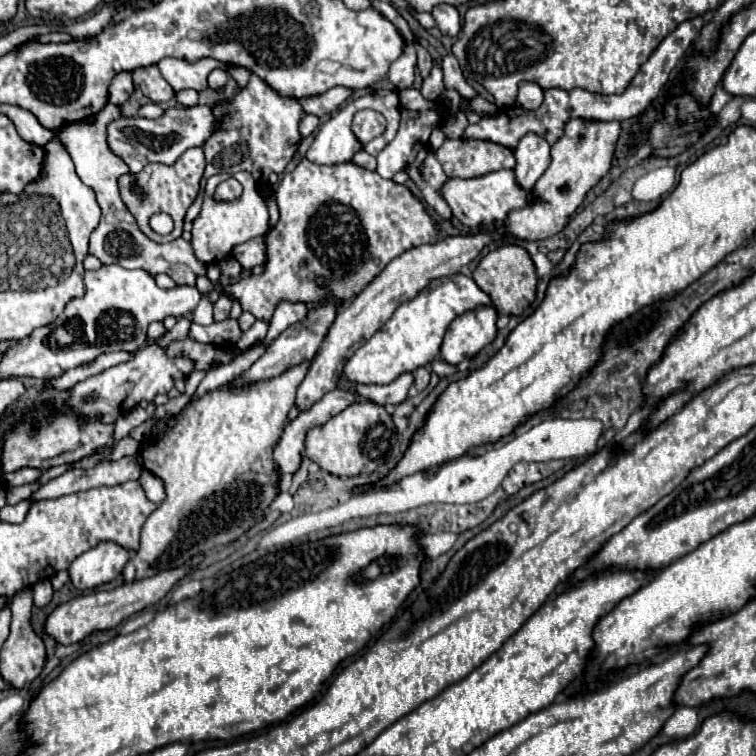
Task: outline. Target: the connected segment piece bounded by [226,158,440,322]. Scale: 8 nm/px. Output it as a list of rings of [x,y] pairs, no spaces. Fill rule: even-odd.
[[[302,158],[292,172],[286,172],[280,178],[278,188],[274,190],[274,198],[280,210],[280,218],[266,234],[264,272],[260,276],[242,278],[226,288],[226,292],[230,292],[240,302],[244,312],[250,312],[254,318],[264,322],[270,322],[280,300],[324,302],[328,294],[332,294],[338,306],[342,306],[344,302],[358,296],[364,286],[386,268],[390,260],[410,248],[434,244],[440,238],[440,226],[426,212],[426,206],[406,186],[396,184],[394,180],[384,180],[376,172],[370,172],[354,162],[318,166]],[[318,278],[324,280],[322,286],[316,284]]]

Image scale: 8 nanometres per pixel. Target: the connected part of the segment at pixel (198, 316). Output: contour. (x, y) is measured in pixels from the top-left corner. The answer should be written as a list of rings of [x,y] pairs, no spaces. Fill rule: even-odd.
[[[202,296],[200,304],[196,306],[194,314],[192,314],[192,322],[196,324],[212,324],[212,302],[208,296]]]

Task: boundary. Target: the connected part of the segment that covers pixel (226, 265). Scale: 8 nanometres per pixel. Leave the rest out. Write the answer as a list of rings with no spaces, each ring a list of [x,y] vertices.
[[[228,256],[228,258],[220,260],[220,262],[218,262],[218,266],[220,266],[222,274],[226,274],[226,276],[230,276],[230,278],[236,278],[236,276],[240,276],[240,274],[242,274],[242,266],[240,266],[240,264],[238,264],[238,260],[234,260],[232,256]]]

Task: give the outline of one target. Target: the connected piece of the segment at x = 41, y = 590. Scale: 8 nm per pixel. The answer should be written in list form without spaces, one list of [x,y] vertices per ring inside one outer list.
[[[48,578],[38,580],[34,584],[34,604],[36,606],[46,606],[52,600],[52,594],[54,594],[54,588],[52,588],[52,582]]]

